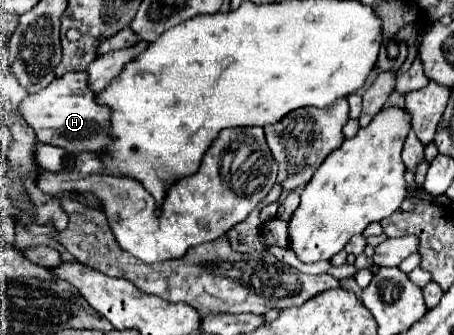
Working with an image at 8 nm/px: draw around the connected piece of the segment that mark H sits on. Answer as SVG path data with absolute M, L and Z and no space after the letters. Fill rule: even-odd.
M68 72L40 90L38 96L26 96L20 102L20 114L36 130L40 142L64 148L70 154L102 150L112 144L110 110L96 102L96 94L88 86L88 72Z

